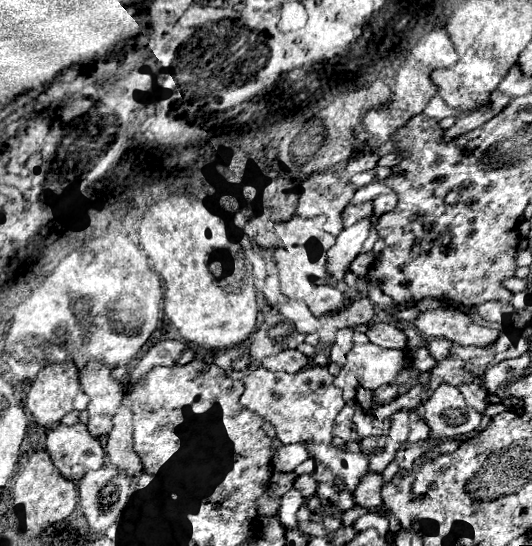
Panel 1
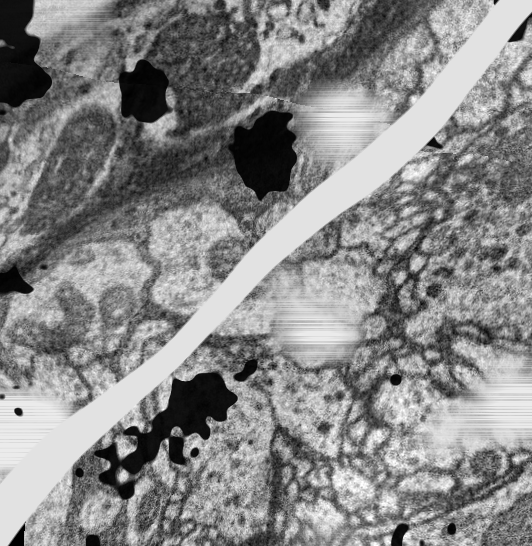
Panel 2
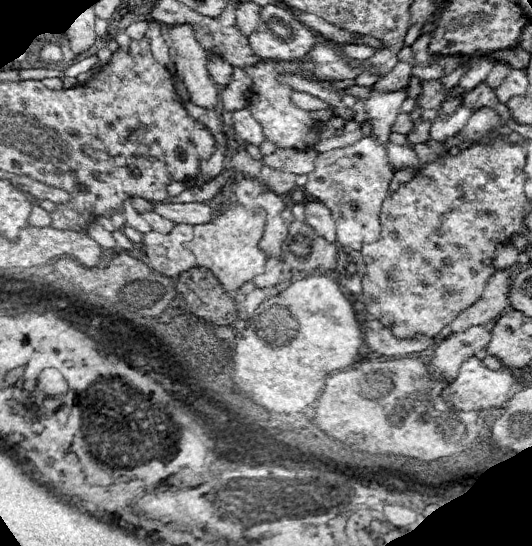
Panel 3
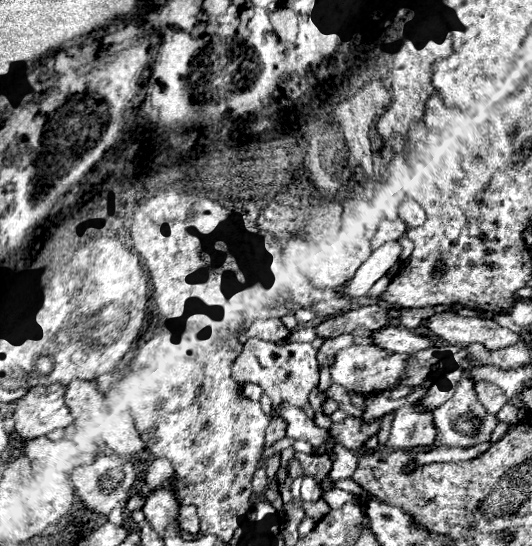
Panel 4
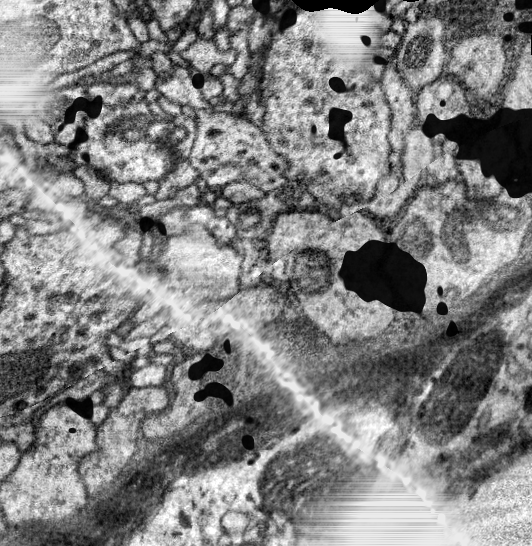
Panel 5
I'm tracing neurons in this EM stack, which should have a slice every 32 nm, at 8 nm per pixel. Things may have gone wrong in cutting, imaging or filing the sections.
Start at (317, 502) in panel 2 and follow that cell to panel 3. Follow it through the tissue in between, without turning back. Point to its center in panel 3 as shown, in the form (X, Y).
(433, 95)

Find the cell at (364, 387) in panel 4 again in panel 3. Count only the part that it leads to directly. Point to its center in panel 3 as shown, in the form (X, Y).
(288, 125)

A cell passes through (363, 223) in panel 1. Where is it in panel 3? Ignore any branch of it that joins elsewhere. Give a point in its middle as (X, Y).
(194, 213)

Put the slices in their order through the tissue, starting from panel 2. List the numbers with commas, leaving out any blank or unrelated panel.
2, 5, 3, 1, 4

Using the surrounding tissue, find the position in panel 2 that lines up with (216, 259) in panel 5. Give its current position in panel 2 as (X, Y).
(327, 292)

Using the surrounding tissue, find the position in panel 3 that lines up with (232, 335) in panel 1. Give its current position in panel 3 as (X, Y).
(330, 295)

